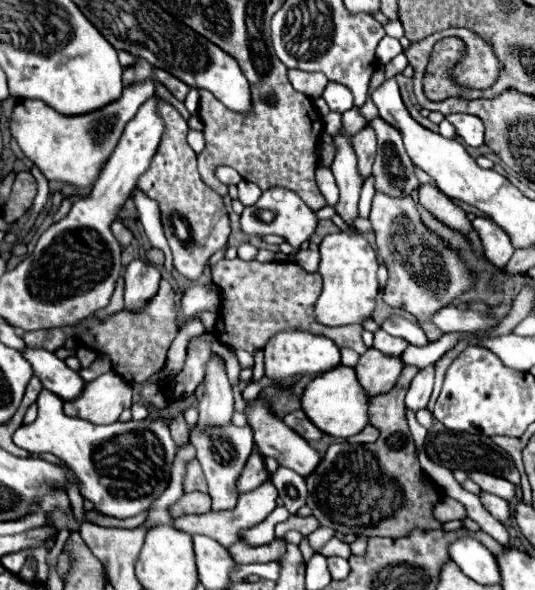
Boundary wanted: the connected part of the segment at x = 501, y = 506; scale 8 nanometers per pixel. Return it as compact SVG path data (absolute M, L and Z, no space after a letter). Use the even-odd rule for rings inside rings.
M481 492L479 498L481 498L481 504L491 512L491 516L495 516L501 522L505 522L509 518L509 506L503 498L499 498L495 494L487 494L487 492Z

